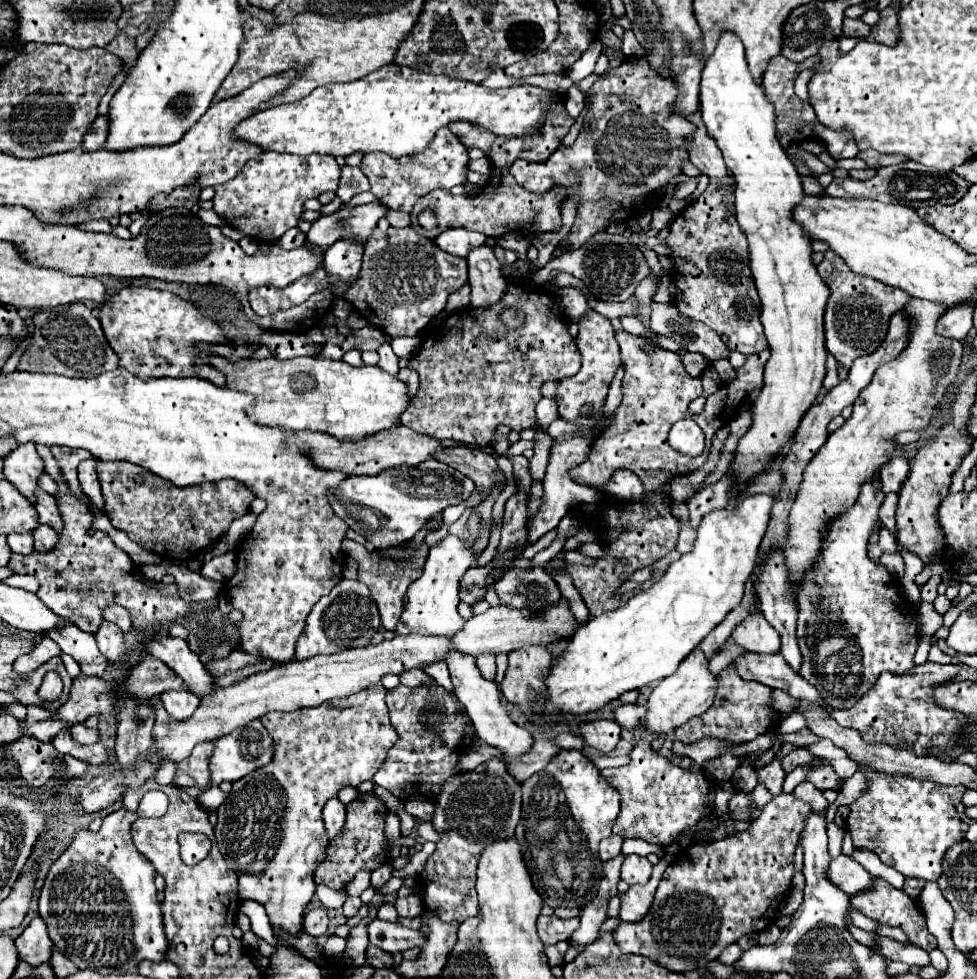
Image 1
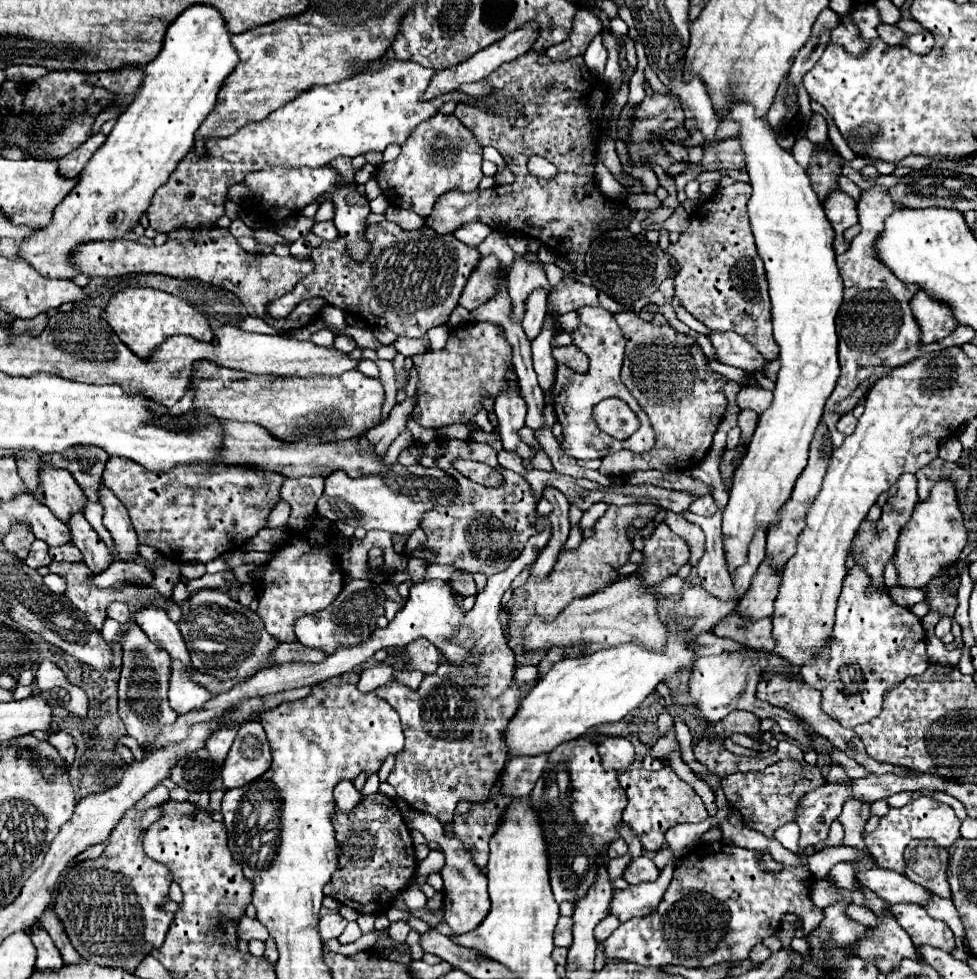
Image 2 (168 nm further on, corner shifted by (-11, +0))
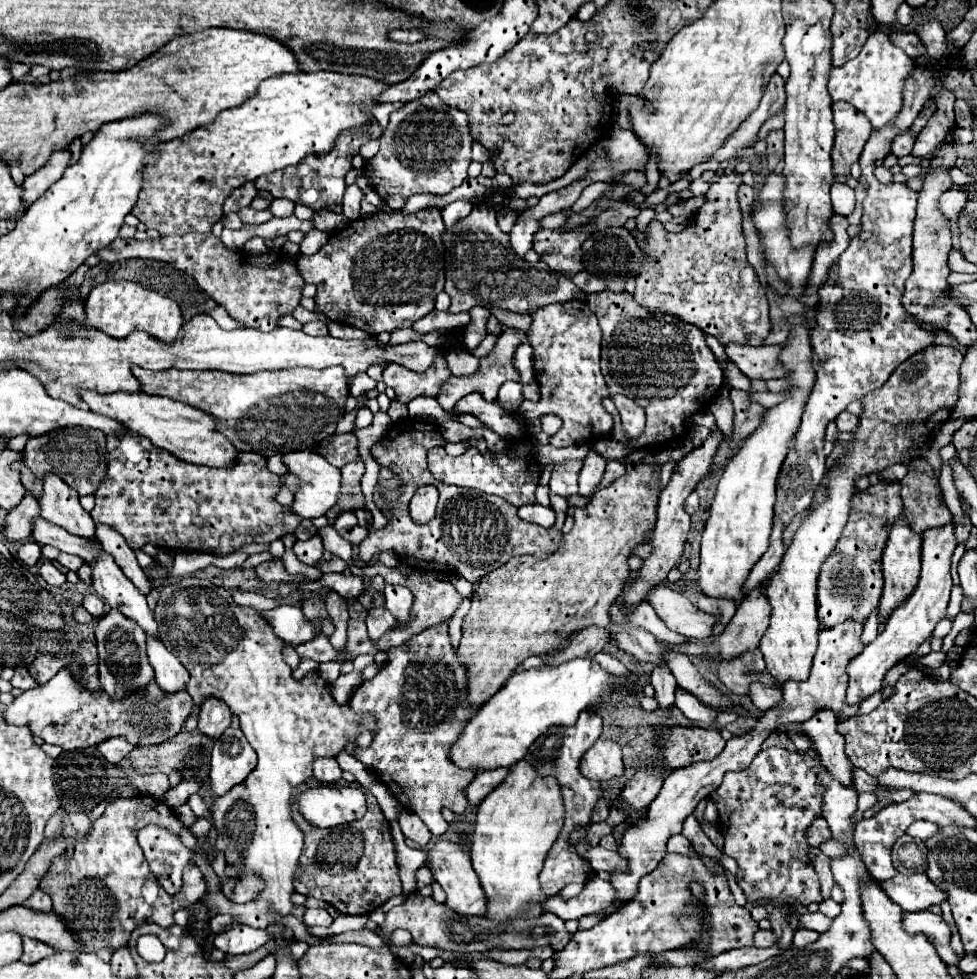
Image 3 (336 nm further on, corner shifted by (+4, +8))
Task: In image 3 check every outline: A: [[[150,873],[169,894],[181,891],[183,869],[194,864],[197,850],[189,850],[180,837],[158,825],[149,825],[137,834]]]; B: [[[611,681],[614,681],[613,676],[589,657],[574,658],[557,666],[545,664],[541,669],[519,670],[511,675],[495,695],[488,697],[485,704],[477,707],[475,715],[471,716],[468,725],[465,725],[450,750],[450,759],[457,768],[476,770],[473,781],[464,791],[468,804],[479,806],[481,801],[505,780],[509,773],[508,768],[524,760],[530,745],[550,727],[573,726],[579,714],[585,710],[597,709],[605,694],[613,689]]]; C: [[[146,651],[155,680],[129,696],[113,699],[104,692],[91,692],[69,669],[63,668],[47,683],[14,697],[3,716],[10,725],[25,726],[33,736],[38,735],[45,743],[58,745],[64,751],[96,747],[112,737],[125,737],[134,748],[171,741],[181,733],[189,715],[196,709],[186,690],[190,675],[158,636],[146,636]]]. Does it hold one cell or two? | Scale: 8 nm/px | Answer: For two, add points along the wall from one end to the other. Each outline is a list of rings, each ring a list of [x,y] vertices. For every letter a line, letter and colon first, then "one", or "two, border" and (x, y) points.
A: one
B: two, border (507, 768), (490, 768), (476, 772)
C: two, border (155, 679), (163, 691), (174, 692), (182, 688), (185, 689)

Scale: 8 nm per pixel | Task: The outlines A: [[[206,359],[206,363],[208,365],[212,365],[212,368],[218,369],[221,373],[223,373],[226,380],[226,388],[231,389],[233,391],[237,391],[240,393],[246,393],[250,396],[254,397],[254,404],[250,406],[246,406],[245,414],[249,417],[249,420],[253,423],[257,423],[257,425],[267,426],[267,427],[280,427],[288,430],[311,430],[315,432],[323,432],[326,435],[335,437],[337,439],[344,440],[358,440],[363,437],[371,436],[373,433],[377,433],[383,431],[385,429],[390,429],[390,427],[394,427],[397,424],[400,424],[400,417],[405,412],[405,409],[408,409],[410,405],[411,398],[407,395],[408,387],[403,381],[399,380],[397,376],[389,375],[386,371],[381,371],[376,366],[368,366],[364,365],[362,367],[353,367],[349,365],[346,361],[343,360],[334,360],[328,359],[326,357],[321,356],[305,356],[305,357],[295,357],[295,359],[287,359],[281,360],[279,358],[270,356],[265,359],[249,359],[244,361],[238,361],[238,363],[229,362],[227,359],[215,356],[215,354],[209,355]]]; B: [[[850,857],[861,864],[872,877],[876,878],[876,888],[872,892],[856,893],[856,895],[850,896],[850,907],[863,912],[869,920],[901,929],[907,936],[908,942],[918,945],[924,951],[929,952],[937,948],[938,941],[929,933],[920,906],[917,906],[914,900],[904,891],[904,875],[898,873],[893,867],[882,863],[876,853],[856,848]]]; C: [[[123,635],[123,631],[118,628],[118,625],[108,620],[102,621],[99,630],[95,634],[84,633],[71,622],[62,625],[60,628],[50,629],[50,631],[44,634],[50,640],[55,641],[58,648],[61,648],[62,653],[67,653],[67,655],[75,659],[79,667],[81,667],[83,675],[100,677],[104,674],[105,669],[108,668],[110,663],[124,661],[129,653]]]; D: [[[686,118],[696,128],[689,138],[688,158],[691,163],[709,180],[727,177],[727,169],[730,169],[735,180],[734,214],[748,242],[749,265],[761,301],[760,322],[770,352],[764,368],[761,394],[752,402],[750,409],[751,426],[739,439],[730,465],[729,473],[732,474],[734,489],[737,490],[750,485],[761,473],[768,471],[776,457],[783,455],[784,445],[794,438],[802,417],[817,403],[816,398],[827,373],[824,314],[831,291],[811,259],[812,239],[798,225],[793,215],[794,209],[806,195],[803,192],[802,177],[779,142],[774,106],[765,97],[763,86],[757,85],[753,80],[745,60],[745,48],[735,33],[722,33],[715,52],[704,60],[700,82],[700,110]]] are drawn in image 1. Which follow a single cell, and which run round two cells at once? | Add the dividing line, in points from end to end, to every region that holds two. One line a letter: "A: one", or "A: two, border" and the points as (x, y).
A: one
B: two, border (876, 878), (883, 878), (894, 887), (903, 890)
C: two, border (94, 634), (98, 650), (109, 663)
D: two, border (700, 110), (702, 123), (715, 142), (728, 168)

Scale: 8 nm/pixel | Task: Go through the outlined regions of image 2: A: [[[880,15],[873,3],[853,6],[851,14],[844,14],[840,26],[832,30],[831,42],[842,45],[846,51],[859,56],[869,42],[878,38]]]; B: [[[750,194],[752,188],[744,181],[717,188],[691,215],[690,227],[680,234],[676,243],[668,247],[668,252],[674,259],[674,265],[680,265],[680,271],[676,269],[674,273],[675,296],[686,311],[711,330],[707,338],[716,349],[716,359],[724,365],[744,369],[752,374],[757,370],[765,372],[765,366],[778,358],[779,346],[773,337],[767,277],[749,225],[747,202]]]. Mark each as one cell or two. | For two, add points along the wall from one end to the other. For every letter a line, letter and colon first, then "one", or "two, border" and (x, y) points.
A: two, border (850, 15), (851, 21), (858, 29), (858, 34), (869, 41)
B: two, border (711, 330), (733, 330), (737, 332), (768, 362)

